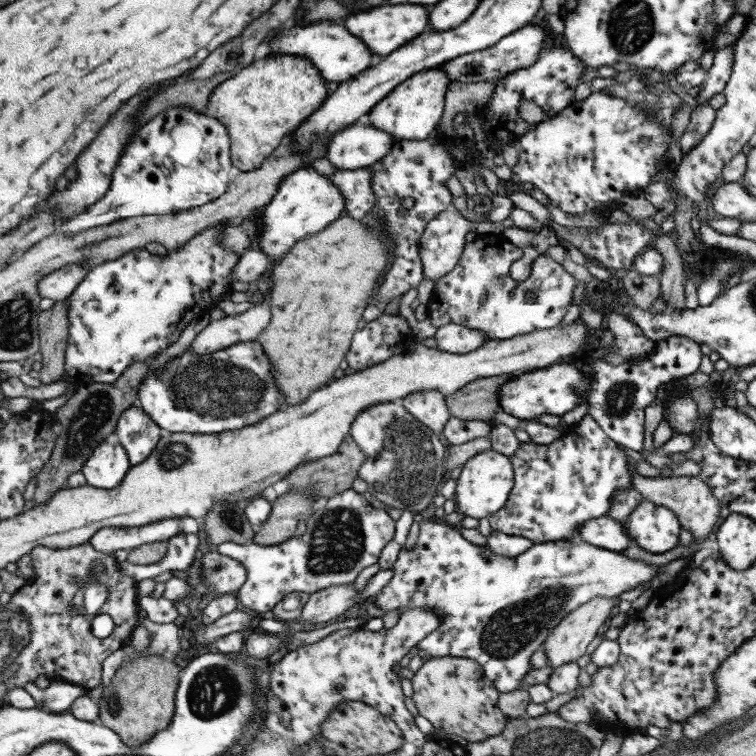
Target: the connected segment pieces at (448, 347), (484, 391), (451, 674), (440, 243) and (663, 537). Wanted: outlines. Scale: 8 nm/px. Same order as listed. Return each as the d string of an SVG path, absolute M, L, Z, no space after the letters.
M447 324L440 327L435 336L437 348L444 352L467 353L482 346L487 341L483 330L466 328L460 324Z
M518 373L479 378L469 382L456 393L444 395L449 413L460 420L490 419L496 412L500 387Z
M451 656L428 657L428 660L420 667L411 678L414 700L420 716L427 718L434 726L450 737L452 734L462 736L469 743L485 741L487 738L500 734L507 725L508 717L498 706L501 693L493 682L486 676L484 669L471 658Z
M455 208L442 211L436 218L433 218L424 229L419 240L419 253L422 261L424 277L438 281L445 277L451 270L456 268L464 247L467 246L466 234L475 230L479 236L496 235L503 240L504 228L500 222L477 222L465 219L462 213Z
M642 498L624 523L627 535L636 542L636 546L653 555L668 552L680 544L682 528L678 517L672 510L646 498Z

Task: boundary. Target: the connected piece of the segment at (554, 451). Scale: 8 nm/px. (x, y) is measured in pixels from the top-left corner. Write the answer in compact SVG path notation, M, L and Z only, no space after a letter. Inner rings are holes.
M589 415L549 445L520 443L513 455L507 456L513 466L514 488L505 506L487 517L493 530L515 537L530 539L533 544L572 540L577 542L578 529L590 518L608 517L608 511L616 495L627 488L634 488L634 480L627 464L629 458L624 449L602 430L601 426Z

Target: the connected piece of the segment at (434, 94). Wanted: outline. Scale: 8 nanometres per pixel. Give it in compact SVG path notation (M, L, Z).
M439 66L435 69L428 69L422 72L415 73L410 79L398 84L392 92L388 93L376 106L372 107L372 110L366 114L365 122L372 125L378 130L383 130L386 134L390 134L394 140L426 140L430 136L436 135L436 128L443 110L445 107L445 96L449 85L451 84L448 76L438 70Z

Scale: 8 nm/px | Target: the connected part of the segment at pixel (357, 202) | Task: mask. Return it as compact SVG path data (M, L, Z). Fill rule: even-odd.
M371 167L356 170L336 169L330 176L331 181L340 189L345 200L346 215L361 220L377 205L377 198L372 190Z

